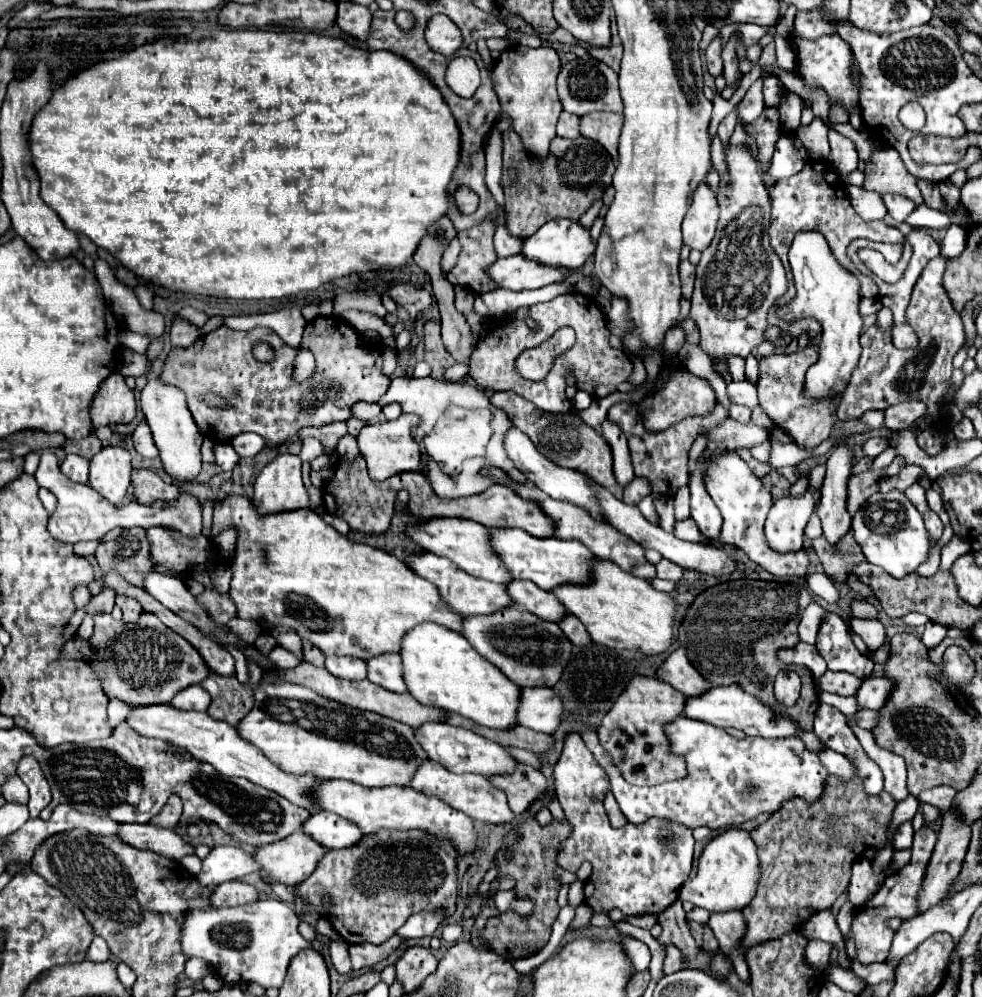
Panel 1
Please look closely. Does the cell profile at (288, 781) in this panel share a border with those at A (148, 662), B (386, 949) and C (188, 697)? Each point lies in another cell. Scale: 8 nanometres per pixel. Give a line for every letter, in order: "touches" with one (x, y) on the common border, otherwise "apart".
A: touches (151, 705)
B: apart
C: touches (187, 710)

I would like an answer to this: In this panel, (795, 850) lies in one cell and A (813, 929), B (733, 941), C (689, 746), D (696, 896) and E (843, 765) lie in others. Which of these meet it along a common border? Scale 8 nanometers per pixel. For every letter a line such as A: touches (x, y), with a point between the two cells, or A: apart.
A: touches (812, 915)
B: touches (745, 931)
C: touches (803, 799)
D: touches (760, 869)
E: touches (840, 779)

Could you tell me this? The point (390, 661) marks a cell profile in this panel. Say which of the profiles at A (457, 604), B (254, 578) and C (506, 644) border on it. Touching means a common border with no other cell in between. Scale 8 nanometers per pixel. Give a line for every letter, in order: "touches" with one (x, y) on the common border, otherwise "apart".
A: apart
B: touches (382, 653)
C: apart

